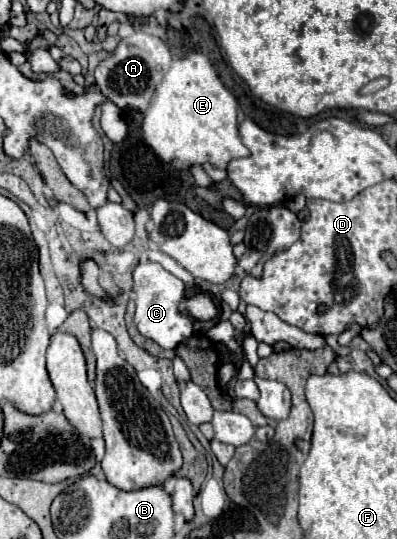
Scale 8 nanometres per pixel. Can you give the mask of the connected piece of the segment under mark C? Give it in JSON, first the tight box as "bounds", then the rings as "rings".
{"bounds":[133,262,193,350],"rings":[[[141,262],[133,270],[133,294],[135,294],[135,326],[139,332],[157,342],[165,350],[175,350],[185,338],[193,336],[193,322],[179,314],[177,306],[185,294],[185,282],[175,278],[163,266],[155,262]]]}

